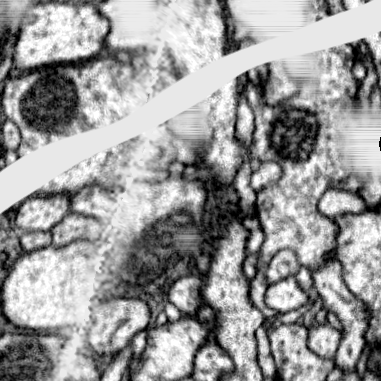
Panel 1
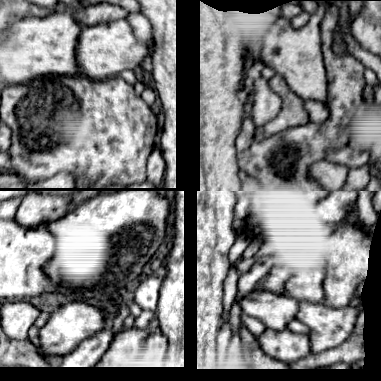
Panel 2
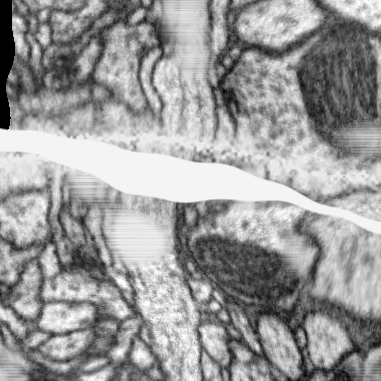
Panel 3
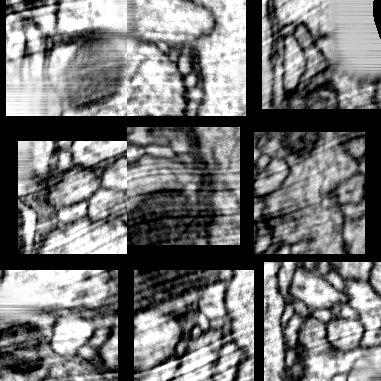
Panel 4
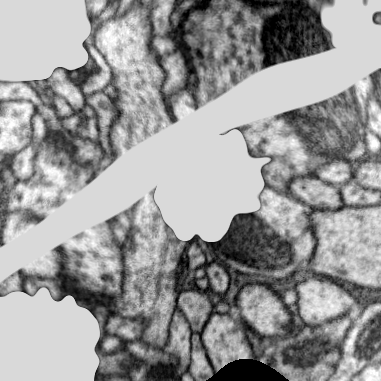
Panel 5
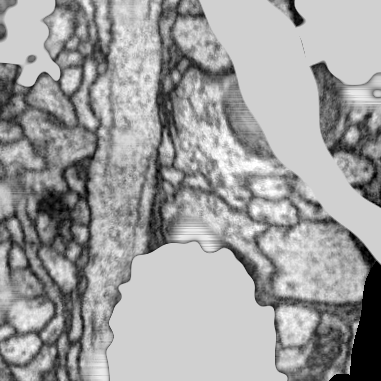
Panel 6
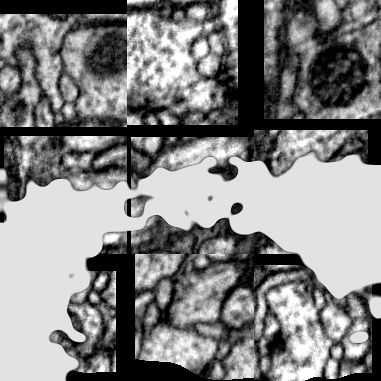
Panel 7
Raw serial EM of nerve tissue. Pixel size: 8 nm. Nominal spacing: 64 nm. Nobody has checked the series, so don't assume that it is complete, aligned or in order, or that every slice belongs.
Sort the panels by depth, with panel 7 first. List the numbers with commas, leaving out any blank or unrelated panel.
7, 1, 4, 2, 6, 3, 5

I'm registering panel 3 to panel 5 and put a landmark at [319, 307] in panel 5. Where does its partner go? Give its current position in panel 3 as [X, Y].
[329, 355]

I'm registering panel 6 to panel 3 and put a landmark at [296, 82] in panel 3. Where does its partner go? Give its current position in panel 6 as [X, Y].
[223, 111]

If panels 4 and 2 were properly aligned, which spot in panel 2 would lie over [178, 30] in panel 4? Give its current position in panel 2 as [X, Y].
[137, 57]

